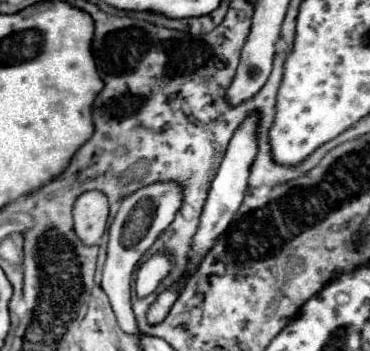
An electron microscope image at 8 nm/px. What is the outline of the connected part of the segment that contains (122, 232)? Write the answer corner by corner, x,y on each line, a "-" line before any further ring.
153,182
147,184
133,194
129,194
123,202
119,212
115,214
109,226
109,242
107,242
107,260
103,266
103,290
111,300
119,326
127,334
139,334
137,322
131,310
131,274
141,260
141,256
151,248
151,244
159,238
159,234
175,220
183,204
183,186
179,182

